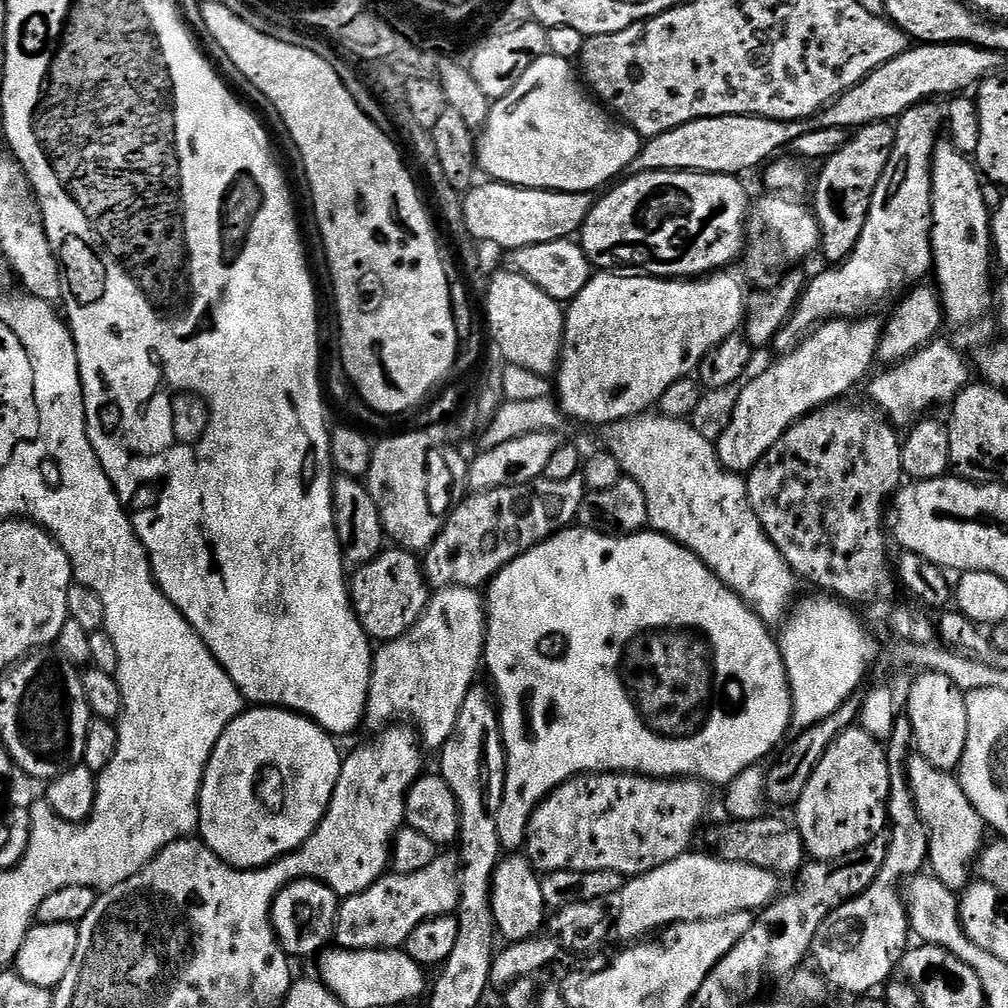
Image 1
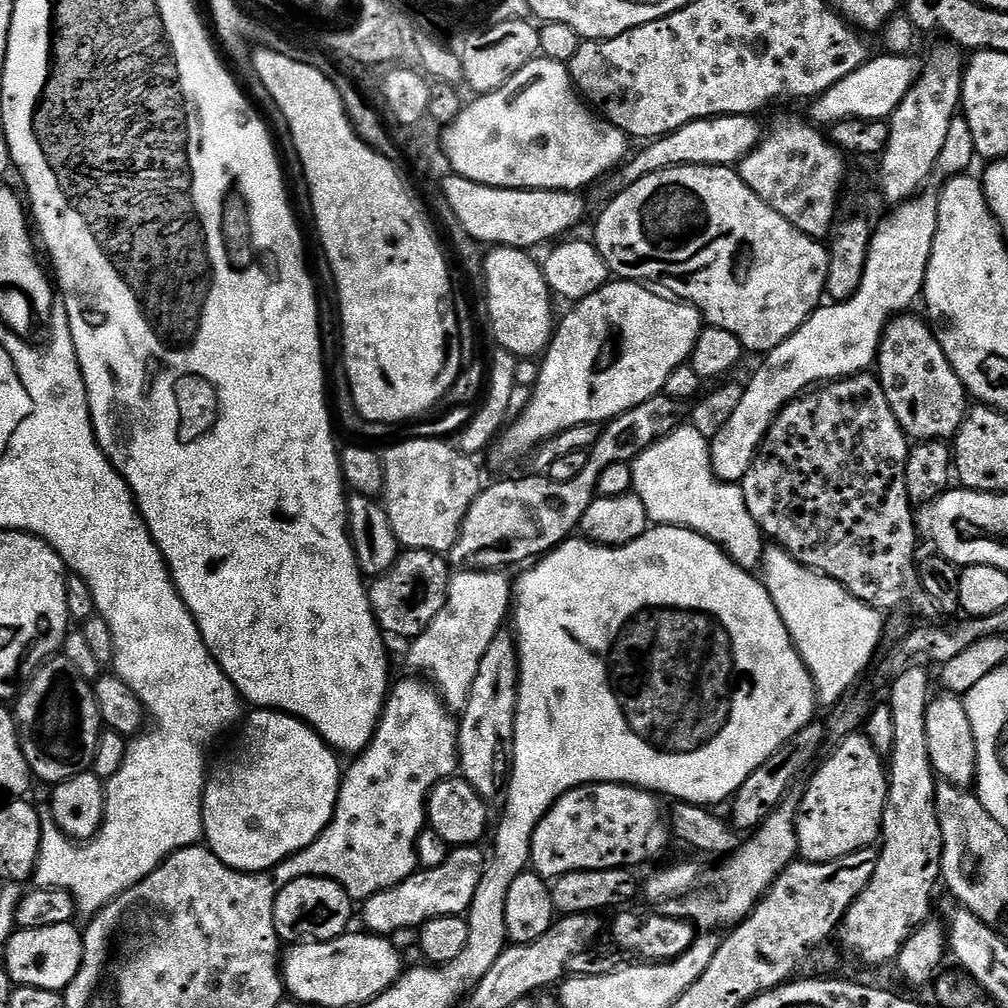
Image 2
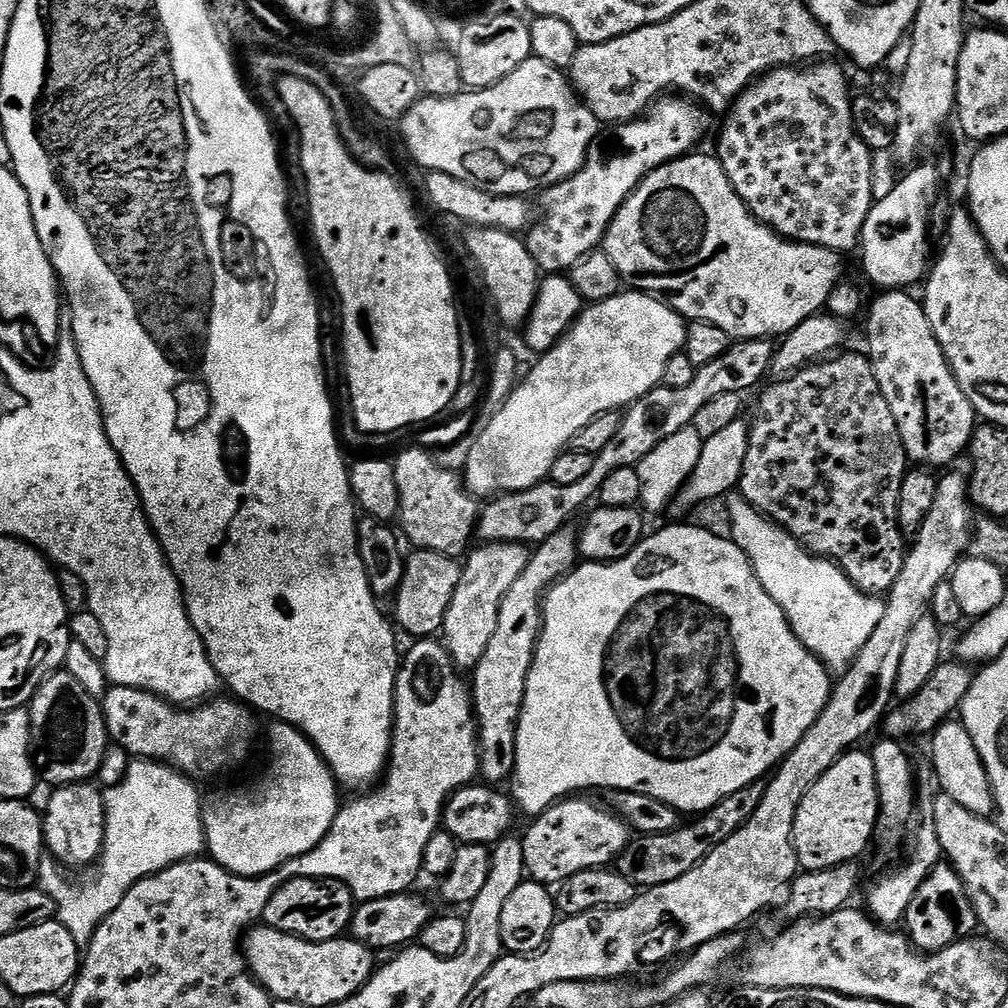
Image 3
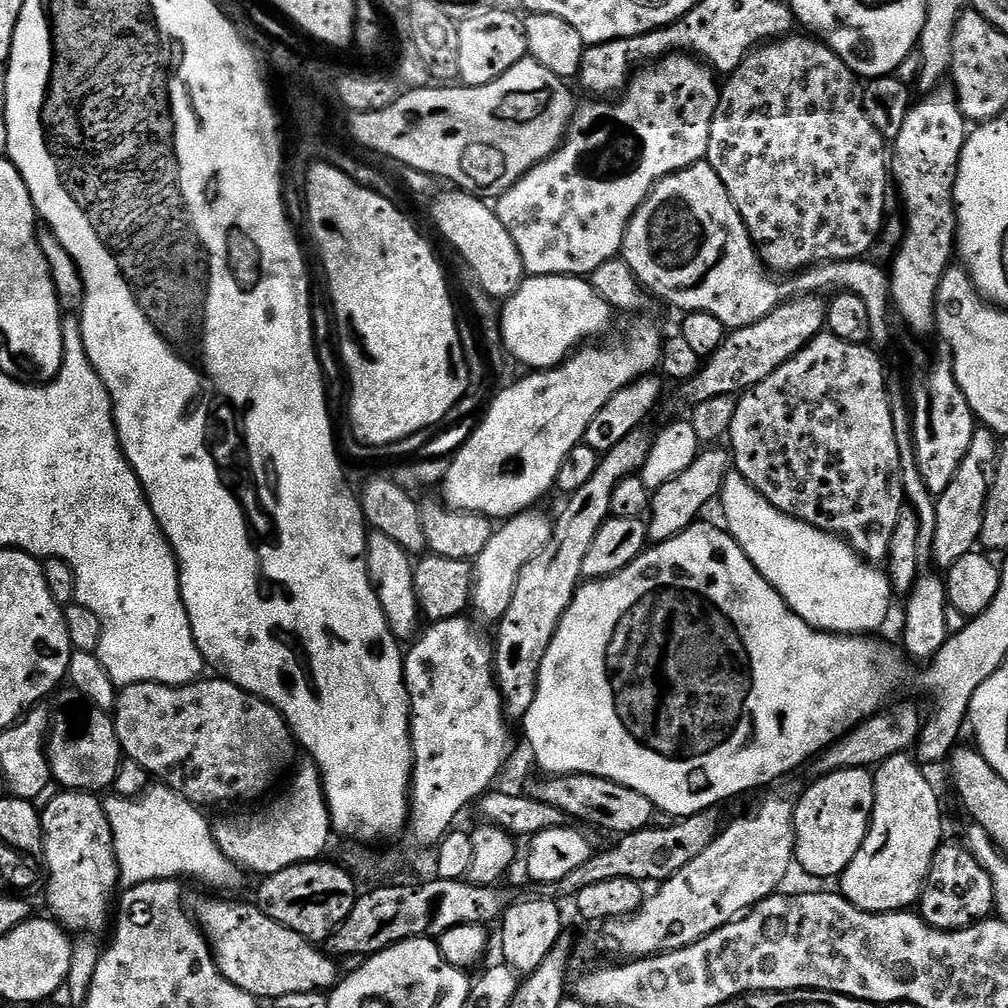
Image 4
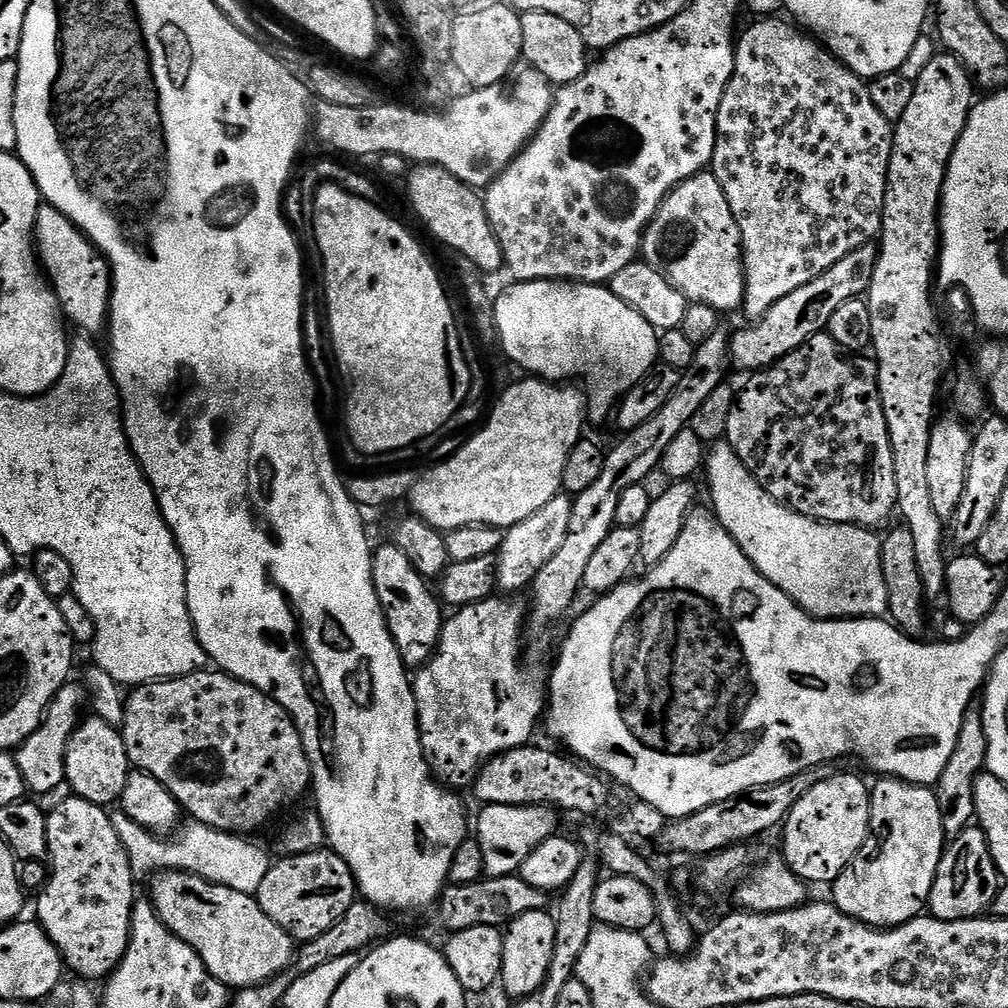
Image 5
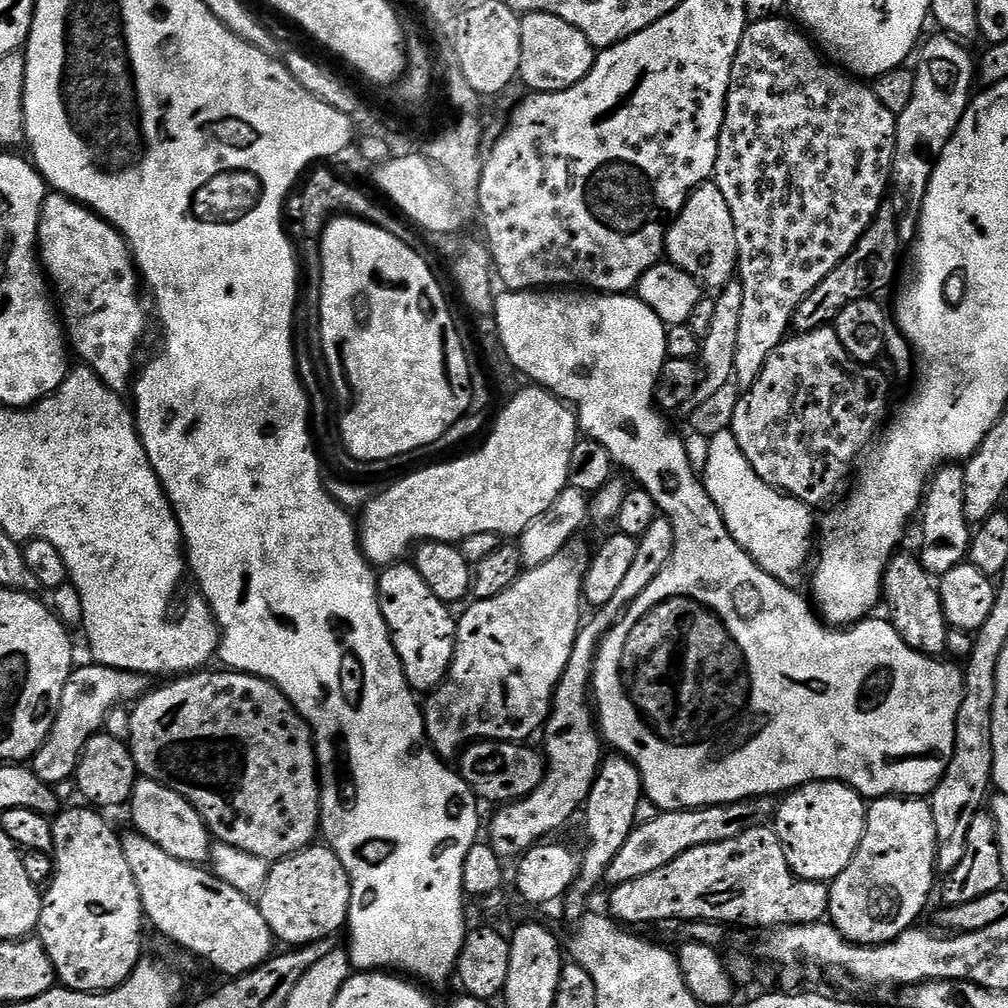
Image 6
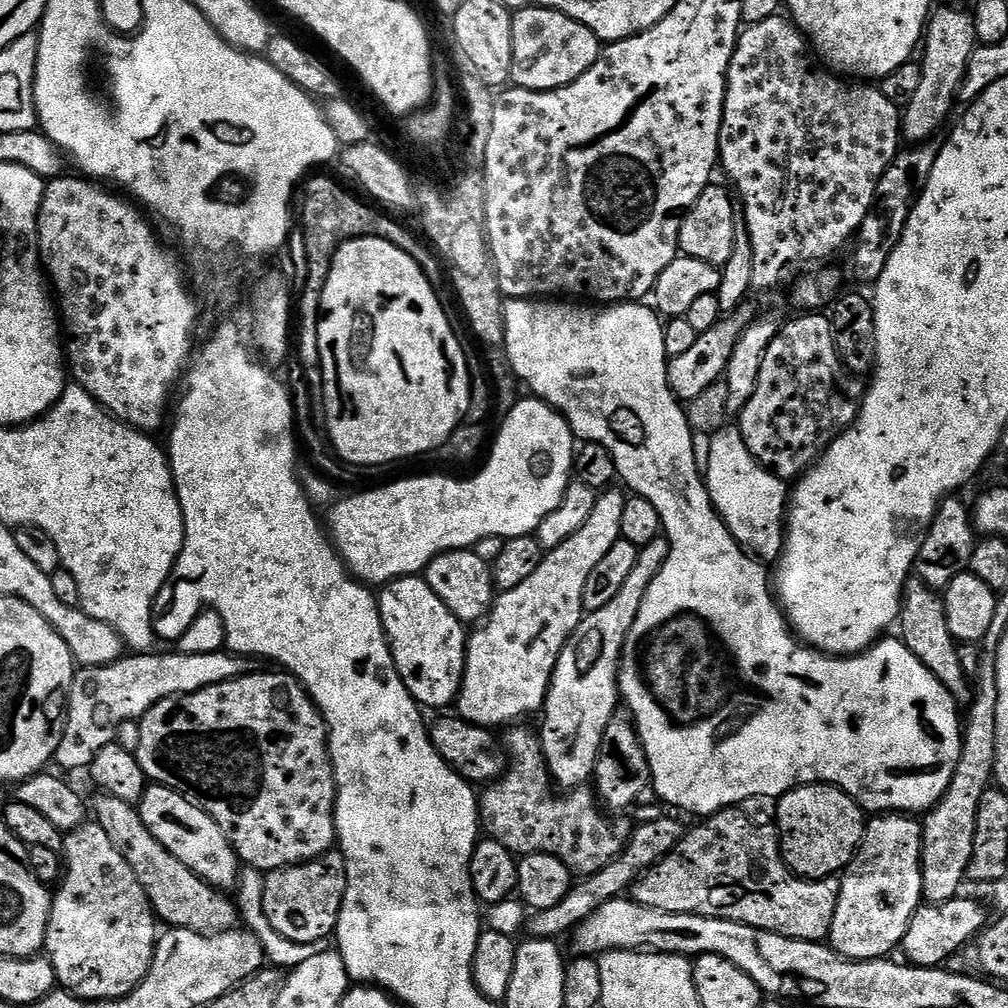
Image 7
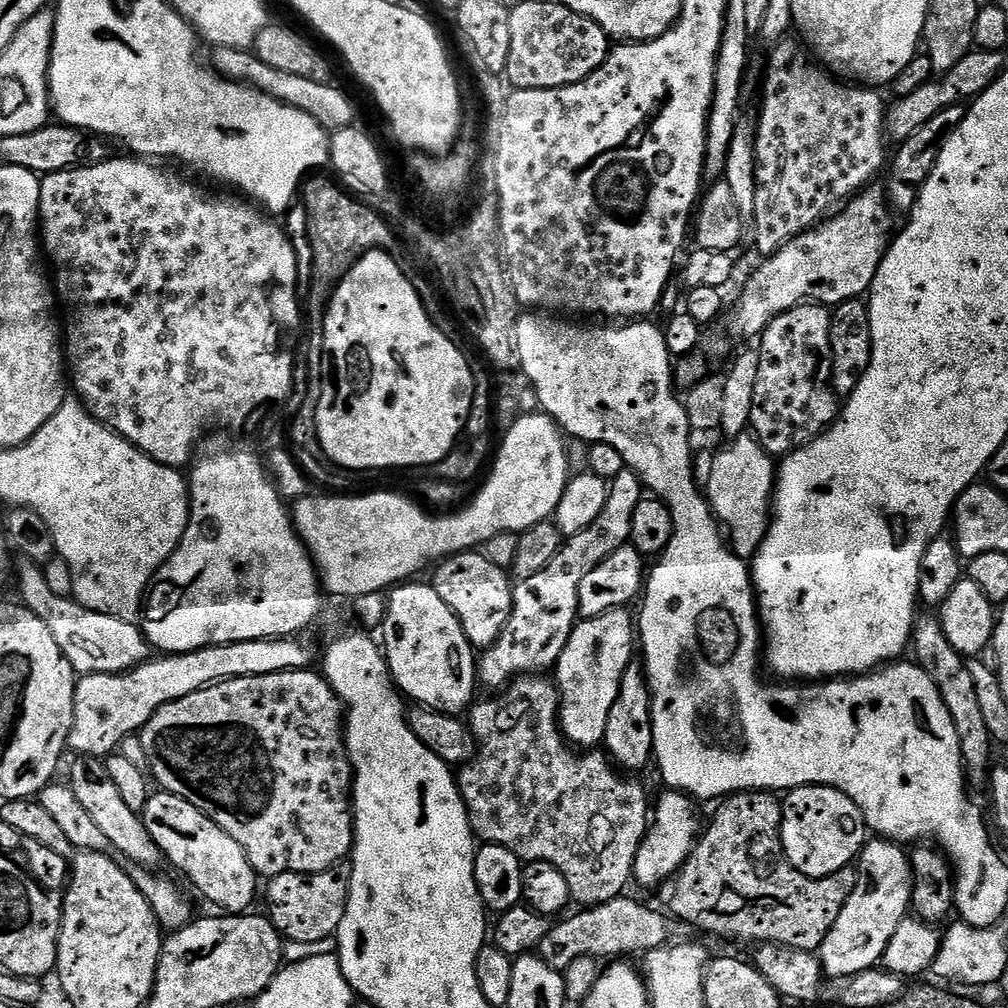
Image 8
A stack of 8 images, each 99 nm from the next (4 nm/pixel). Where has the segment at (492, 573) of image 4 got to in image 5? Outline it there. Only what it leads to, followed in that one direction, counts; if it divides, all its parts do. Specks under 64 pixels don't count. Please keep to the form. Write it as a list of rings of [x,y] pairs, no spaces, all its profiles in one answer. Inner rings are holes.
[[[557,494],[550,498],[550,502],[546,502],[546,506],[530,514],[530,518],[505,531],[496,561],[496,583],[501,593],[520,594],[523,588],[525,591],[538,574],[538,570],[542,570],[542,566],[546,566],[546,562],[550,562],[550,558],[558,554],[562,541],[566,539],[566,530],[570,530],[572,502],[571,495]]]

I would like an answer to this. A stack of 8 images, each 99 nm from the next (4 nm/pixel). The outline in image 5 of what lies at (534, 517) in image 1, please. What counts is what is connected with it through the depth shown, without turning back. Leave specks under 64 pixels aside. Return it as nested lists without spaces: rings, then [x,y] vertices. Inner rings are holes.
[[[875,243],[863,244],[858,250],[846,254],[842,262],[834,262],[826,274],[814,278],[814,282],[806,282],[806,286],[798,286],[794,294],[786,294],[786,298],[778,298],[770,310],[760,320],[751,321],[749,328],[740,328],[730,336],[730,360],[744,371],[744,374],[755,374],[777,364],[786,354],[798,350],[810,338],[825,331],[833,316],[844,303],[859,300],[870,286],[870,278],[874,278],[874,266],[878,248]]]

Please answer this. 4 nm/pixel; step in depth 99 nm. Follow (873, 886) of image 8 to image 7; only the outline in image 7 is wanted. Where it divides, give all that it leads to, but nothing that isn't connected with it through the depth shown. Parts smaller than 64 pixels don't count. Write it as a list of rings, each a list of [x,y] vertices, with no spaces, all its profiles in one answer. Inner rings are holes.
[[[876,814],[867,821],[864,839],[856,849],[840,880],[840,897],[834,910],[830,933],[830,946],[848,960],[878,960],[901,947],[906,926],[922,903],[922,870],[920,869],[920,844],[922,824],[908,814]]]

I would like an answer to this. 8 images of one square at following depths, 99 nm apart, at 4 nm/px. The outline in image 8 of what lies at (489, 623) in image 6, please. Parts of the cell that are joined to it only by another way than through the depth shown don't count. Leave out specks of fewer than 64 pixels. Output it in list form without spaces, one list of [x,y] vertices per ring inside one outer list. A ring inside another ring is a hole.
[[[624,467],[608,485],[608,497],[606,506],[602,506],[602,514],[598,514],[586,530],[567,537],[558,554],[554,554],[554,562],[550,562],[546,570],[515,585],[512,614],[504,632],[494,647],[487,649],[478,660],[478,680],[483,687],[485,684],[488,688],[496,688],[492,690],[503,690],[519,677],[544,674],[547,668],[548,671],[555,669],[572,629],[578,623],[578,590],[582,586],[582,578],[606,562],[614,550],[629,543],[630,522],[641,498],[640,479]]]

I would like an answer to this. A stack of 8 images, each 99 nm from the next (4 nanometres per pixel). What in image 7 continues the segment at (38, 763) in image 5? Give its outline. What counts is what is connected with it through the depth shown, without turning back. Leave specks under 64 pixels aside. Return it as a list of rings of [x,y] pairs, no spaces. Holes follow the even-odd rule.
[[[153,650],[143,654],[121,655],[112,664],[81,667],[72,677],[64,733],[54,757],[55,763],[60,763],[64,768],[87,769],[94,762],[98,750],[115,741],[116,728],[122,726],[122,722],[139,721],[153,706],[166,698],[185,696],[206,686],[230,682],[239,676],[247,676],[253,668],[253,661],[249,657],[231,650],[210,654]]]

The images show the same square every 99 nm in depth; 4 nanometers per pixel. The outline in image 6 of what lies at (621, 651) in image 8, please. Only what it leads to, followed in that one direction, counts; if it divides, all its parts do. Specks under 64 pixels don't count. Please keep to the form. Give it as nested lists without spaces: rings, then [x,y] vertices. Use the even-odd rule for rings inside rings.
[[[662,514],[657,515],[656,521],[651,523],[646,529],[646,534],[642,534],[636,541],[636,549],[634,550],[634,563],[631,564],[629,572],[625,575],[624,581],[618,585],[618,591],[614,593],[614,598],[610,598],[610,602],[606,602],[601,608],[595,609],[591,614],[592,617],[583,621],[578,638],[574,642],[574,650],[570,650],[570,662],[566,662],[566,670],[562,674],[562,678],[558,682],[556,692],[552,695],[552,710],[548,714],[546,727],[543,729],[544,748],[543,755],[546,757],[546,771],[544,781],[541,782],[530,795],[525,796],[523,800],[509,803],[507,806],[501,807],[500,812],[492,820],[492,825],[487,825],[486,840],[492,845],[492,849],[502,858],[519,857],[528,851],[535,844],[541,843],[551,832],[556,832],[572,815],[579,813],[583,809],[584,804],[588,800],[590,790],[596,781],[596,775],[600,769],[600,761],[602,759],[602,737],[598,727],[597,717],[594,715],[594,704],[590,699],[590,689],[592,687],[592,671],[596,665],[596,653],[600,651],[600,643],[604,641],[610,629],[614,627],[617,620],[628,611],[629,606],[638,598],[638,594],[642,594],[642,590],[646,590],[646,586],[650,586],[650,582],[654,582],[654,578],[658,578],[658,574],[662,574],[662,570],[666,570],[666,566],[672,557],[674,550],[674,530],[672,523]]]

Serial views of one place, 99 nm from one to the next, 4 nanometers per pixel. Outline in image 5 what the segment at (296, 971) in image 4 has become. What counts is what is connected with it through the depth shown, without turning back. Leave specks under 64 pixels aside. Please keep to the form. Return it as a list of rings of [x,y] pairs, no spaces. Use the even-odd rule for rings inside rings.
[[[165,870],[151,877],[150,899],[160,920],[202,958],[206,970],[229,989],[253,988],[289,971],[294,941],[265,914],[255,895],[230,890],[192,872]]]

